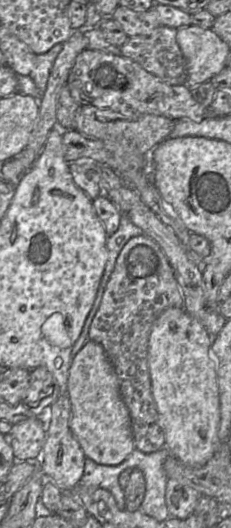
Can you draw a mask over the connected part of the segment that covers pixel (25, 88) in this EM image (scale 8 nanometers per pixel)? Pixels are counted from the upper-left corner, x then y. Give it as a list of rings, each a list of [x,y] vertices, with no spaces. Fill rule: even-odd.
[[[58,43],[54,45],[48,52],[41,54],[41,55],[36,55],[35,66],[30,76],[25,76],[25,75],[17,76],[18,93],[22,93],[24,95],[28,95],[28,96],[35,98],[37,101],[39,101],[39,108],[40,108],[40,101],[47,88],[47,84],[48,84],[48,80],[49,80],[52,67],[55,63],[57,56],[60,54],[62,49],[63,49],[63,44]]]

